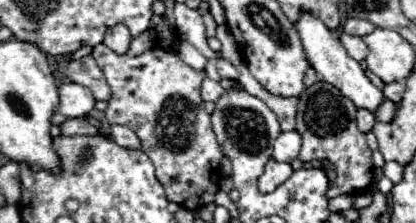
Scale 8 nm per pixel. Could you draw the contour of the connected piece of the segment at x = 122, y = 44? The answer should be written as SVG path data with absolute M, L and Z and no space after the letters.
M115 25L113 29L109 29L109 33L105 33L103 43L117 55L125 55L129 49L129 43L131 43L129 29L125 29L125 25Z

